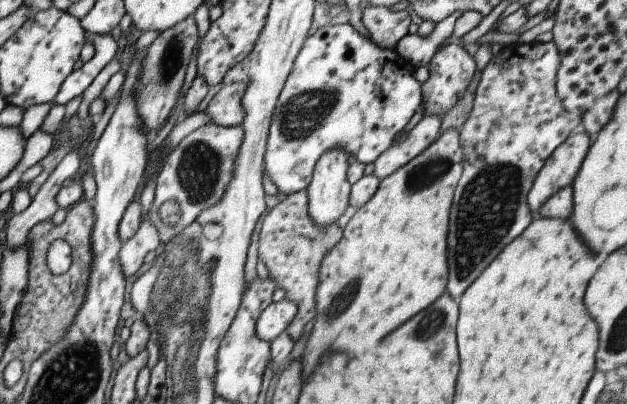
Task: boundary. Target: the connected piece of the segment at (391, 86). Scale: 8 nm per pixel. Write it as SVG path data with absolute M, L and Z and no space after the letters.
M326 24L308 36L277 97L267 135L263 172L278 192L285 197L305 190L318 158L333 149L354 156L362 165L372 163L385 152L423 102L421 84L412 76L413 68L394 50L375 46L350 24Z

